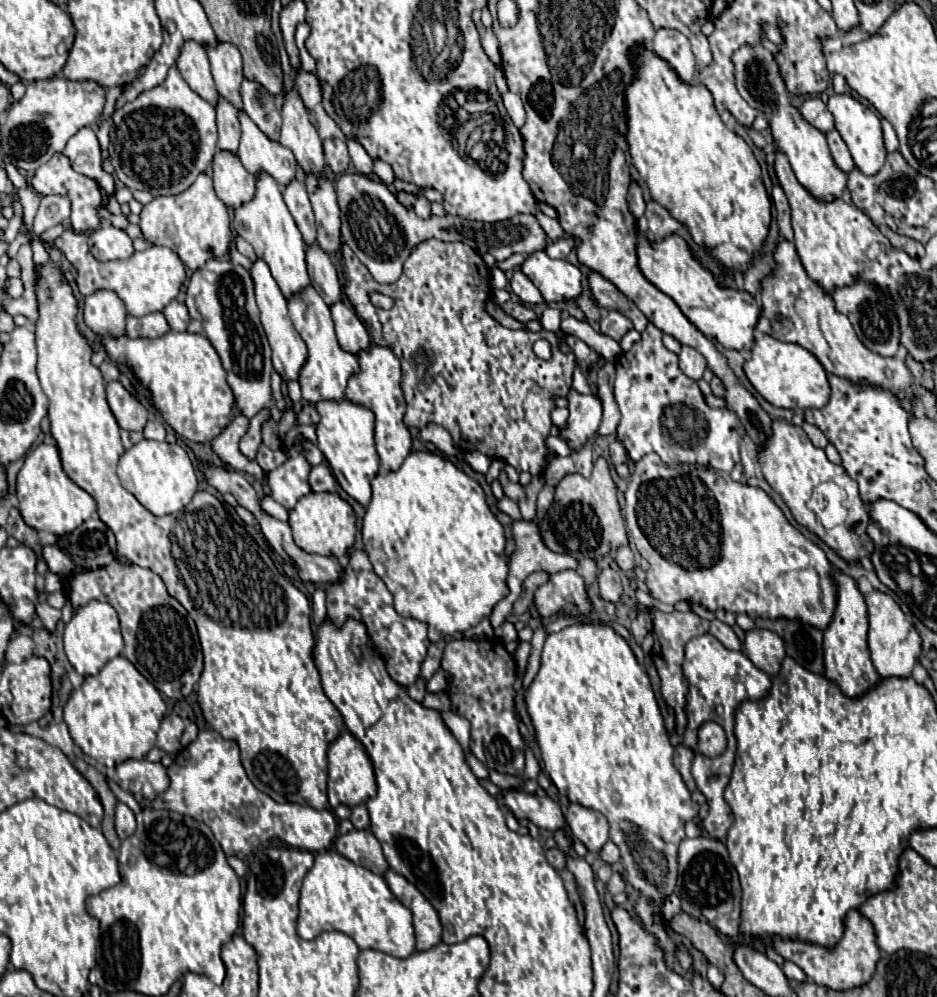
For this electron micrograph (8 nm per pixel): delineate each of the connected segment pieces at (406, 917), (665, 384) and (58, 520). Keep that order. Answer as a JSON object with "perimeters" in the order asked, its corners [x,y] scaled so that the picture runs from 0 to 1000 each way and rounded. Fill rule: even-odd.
{"perimeters":[[[[355,851],[336,857],[336,867],[323,881],[317,919],[317,937],[326,943],[349,933],[368,935],[385,953],[398,951],[422,961],[434,961],[443,955],[439,913],[419,899],[409,879],[377,867]]],[[[695,323],[684,341],[665,353],[656,367],[656,403],[663,413],[658,439],[676,463],[688,455],[703,455],[710,463],[735,463],[780,473],[789,463],[789,419],[778,409],[757,409],[744,383],[727,373],[723,355],[705,343],[708,333]]],[[[48,443],[37,447],[27,457],[27,465],[18,475],[18,502],[27,526],[37,530],[39,534],[52,534],[52,536],[78,534],[104,512],[101,502],[67,473],[63,449],[59,445],[48,445]]]]}

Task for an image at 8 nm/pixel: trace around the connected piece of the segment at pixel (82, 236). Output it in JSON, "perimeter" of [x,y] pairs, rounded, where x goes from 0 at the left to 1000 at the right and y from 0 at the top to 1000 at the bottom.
{"perimeter":[[[69,231],[63,239],[57,241],[57,249],[65,251],[69,259],[80,267],[82,271],[82,287],[89,297],[95,297],[104,291],[121,291],[133,305],[136,315],[140,317],[155,317],[161,313],[172,313],[189,295],[197,281],[197,267],[191,261],[191,257],[174,247],[161,247],[159,251],[144,253],[136,261],[118,261],[118,263],[106,263],[95,253],[95,235],[93,233],[80,233]]]}

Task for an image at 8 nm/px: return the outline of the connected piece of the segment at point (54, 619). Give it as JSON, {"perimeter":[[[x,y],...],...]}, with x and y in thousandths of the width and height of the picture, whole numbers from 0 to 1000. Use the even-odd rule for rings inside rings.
{"perimeter":[[[39,594],[39,606],[37,606],[37,610],[39,610],[39,618],[44,620],[46,628],[48,628],[52,634],[59,632],[59,626],[61,626],[63,620],[65,620],[65,612],[59,612],[59,610],[54,610],[54,608],[50,606],[50,596],[48,596],[48,594]]]}

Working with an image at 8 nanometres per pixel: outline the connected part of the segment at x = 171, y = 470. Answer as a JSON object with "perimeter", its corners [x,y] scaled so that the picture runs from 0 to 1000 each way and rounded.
{"perimeter":[[[153,439],[142,449],[129,455],[125,465],[125,477],[133,491],[138,491],[165,518],[176,518],[195,512],[210,493],[208,469],[200,453],[191,445]]]}

